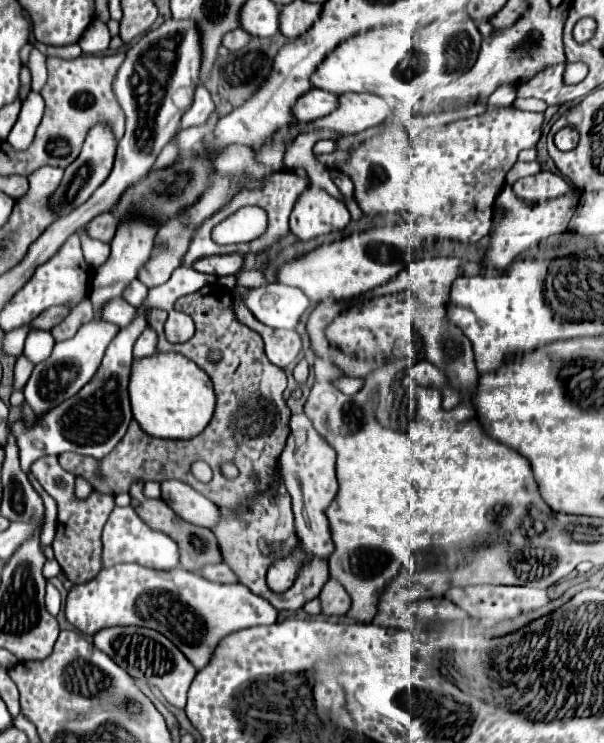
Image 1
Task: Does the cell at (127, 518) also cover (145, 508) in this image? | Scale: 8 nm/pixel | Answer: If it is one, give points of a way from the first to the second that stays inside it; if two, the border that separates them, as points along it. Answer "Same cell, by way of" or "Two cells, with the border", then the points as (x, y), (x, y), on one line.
Two cells, with the border (131, 505), (136, 514), (152, 530), (159, 530), (176, 542), (180, 553), (179, 567)

